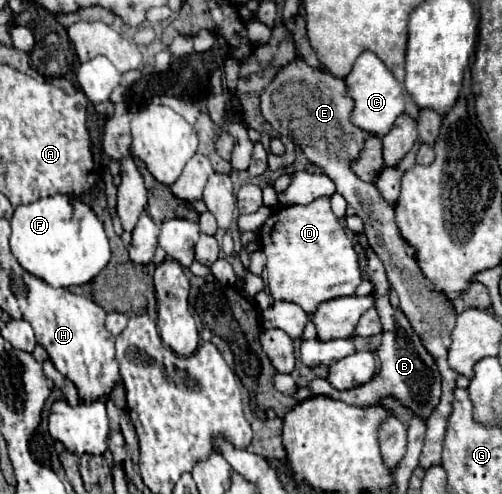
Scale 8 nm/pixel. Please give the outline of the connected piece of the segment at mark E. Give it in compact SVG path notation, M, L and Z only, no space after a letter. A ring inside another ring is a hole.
M296 57L288 65L284 65L278 75L272 79L272 83L266 87L266 91L260 95L262 99L262 115L264 119L280 133L290 137L304 155L318 165L334 183L336 191L348 201L348 205L354 207L356 215L364 221L364 233L368 237L370 247L376 251L380 261L386 267L390 287L400 297L400 309L410 319L410 325L422 339L428 353L436 359L440 377L442 377L442 397L432 415L428 417L428 431L420 455L420 469L428 471L434 465L440 465L440 453L442 453L442 441L446 435L448 415L452 411L452 393L456 389L456 373L448 367L448 345L450 345L450 333L456 323L456 309L454 305L444 297L444 293L434 291L432 283L424 279L420 273L420 267L414 257L406 253L406 241L402 239L396 221L394 221L394 209L382 199L380 191L374 183L360 181L348 167L352 159L358 157L364 139L368 133L358 129L350 123L350 111L352 111L352 99L346 95L346 83L334 75L330 75L326 69L310 67L304 59Z

